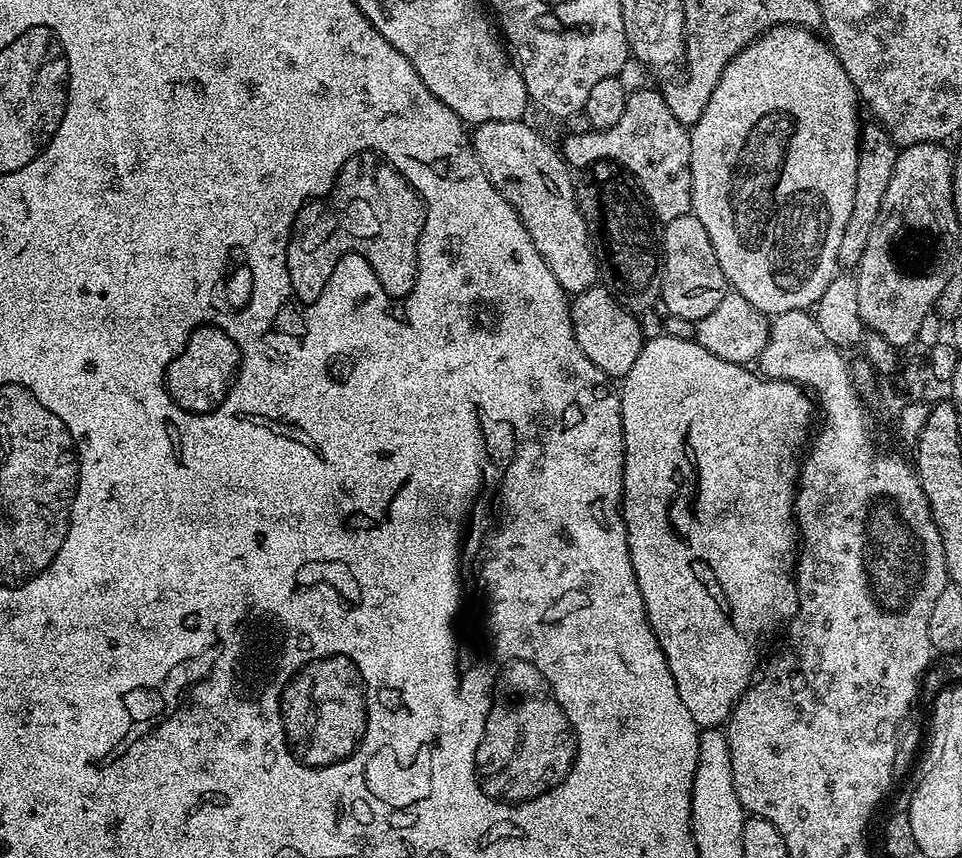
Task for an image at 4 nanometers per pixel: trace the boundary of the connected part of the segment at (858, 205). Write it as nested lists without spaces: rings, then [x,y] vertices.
[[[875,122],[865,123],[860,129],[860,153],[858,154],[858,182],[854,182],[854,210],[850,210],[850,222],[842,230],[842,243],[838,246],[837,265],[844,270],[855,269],[870,242],[870,230],[882,210],[882,198],[886,186],[890,186],[890,174],[894,174],[894,162],[898,155],[897,145],[892,143],[890,134]]]

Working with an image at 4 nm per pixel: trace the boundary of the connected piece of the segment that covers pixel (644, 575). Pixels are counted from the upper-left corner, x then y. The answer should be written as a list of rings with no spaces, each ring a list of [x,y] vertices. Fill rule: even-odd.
[[[666,335],[653,336],[645,339],[644,349],[638,354],[634,366],[630,366],[628,373],[623,376],[621,384],[624,385],[619,385],[618,388],[624,431],[622,511],[628,535],[630,562],[634,566],[634,578],[638,582],[642,602],[646,606],[648,621],[666,654],[670,674],[674,674],[678,698],[682,698],[686,710],[690,710],[690,718],[694,718],[694,722],[699,724],[701,729],[720,728],[732,715],[732,707],[740,701],[744,691],[758,675],[758,669],[761,667],[760,655],[763,654],[764,647],[771,642],[772,635],[780,627],[781,631],[796,617],[796,611],[800,609],[800,595],[796,589],[796,489],[802,463],[800,455],[805,451],[813,431],[814,400],[801,385],[793,381],[770,380],[763,374],[757,374],[755,371],[752,373],[752,370],[742,364],[722,362],[722,358],[714,358],[710,350],[702,350],[702,346],[698,346],[695,340],[670,338]]]

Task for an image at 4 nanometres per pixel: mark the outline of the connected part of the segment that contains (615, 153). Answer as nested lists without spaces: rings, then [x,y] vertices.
[[[647,86],[637,92],[629,92],[628,101],[626,102],[626,110],[622,110],[622,118],[618,118],[618,122],[614,122],[614,126],[593,130],[587,132],[586,134],[582,134],[581,136],[565,135],[563,137],[564,148],[562,147],[562,155],[564,157],[564,163],[572,170],[577,170],[576,168],[584,168],[580,170],[588,170],[591,169],[597,162],[608,162],[604,160],[613,160],[613,162],[616,163],[613,165],[619,166],[625,172],[629,172],[629,174],[636,179],[637,184],[639,184],[641,190],[644,191],[644,198],[648,202],[648,207],[652,209],[653,217],[655,217],[657,221],[667,222],[673,220],[674,218],[682,218],[683,216],[689,215],[692,210],[692,183],[690,182],[690,132],[682,122],[678,122],[678,118],[674,118],[674,114],[671,112],[670,106],[666,106],[666,98],[664,97],[663,91],[656,89],[655,92],[653,88],[654,87],[652,86]]]

